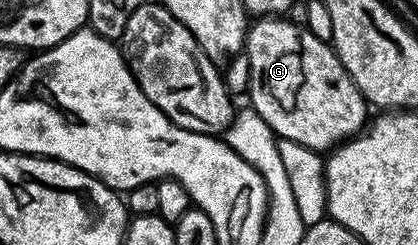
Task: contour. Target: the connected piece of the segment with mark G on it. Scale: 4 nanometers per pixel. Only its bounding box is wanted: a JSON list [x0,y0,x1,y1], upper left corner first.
[244,16,356,152]

